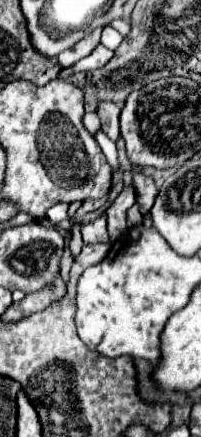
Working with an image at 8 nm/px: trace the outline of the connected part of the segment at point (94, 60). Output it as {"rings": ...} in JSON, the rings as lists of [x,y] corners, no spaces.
{"rings":[[[97,45],[97,47],[93,49],[93,53],[91,53],[91,55],[83,57],[79,63],[71,65],[69,69],[63,69],[63,71],[59,73],[59,77],[61,77],[61,79],[65,79],[67,75],[77,73],[77,71],[91,71],[91,69],[99,69],[99,67],[103,67],[111,57],[113,57],[113,51],[109,51],[109,49],[107,49],[107,47],[103,47],[103,45]]]}

